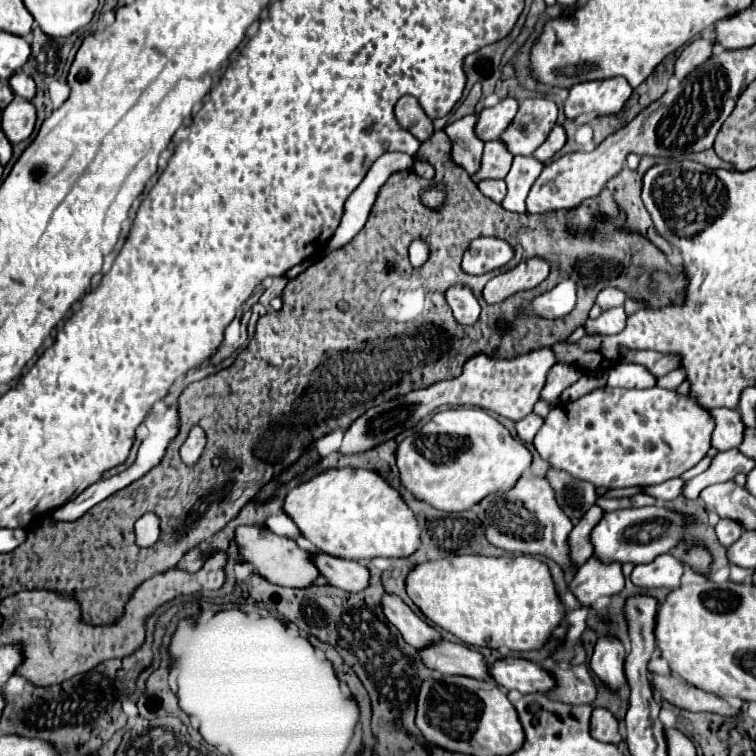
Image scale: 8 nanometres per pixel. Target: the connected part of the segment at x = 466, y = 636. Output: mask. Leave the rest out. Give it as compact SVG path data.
M511 554L501 558L447 556L435 562L423 562L407 574L405 592L431 622L457 636L461 642L479 648L505 646L509 650L537 650L549 640L549 634L565 616L565 608L559 602L547 564L527 554Z

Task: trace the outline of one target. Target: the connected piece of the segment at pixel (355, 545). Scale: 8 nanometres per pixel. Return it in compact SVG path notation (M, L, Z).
M325 470L289 488L283 510L317 550L331 556L347 560L371 560L377 556L403 558L419 548L419 524L415 524L415 516L403 504L397 490L371 470Z

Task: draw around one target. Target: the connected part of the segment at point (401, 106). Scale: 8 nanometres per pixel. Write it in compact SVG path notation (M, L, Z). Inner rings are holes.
M403 96L397 104L395 104L395 116L399 120L399 124L403 128L407 128L419 142L425 142L431 134L433 134L433 128L431 128L431 120L427 120L423 108L419 108L419 102L413 98L413 96ZM423 126L427 126L427 132L423 130ZM417 130L423 130L421 134L417 134Z

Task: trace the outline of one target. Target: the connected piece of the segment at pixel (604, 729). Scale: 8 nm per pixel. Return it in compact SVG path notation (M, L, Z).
M595 708L591 716L591 736L601 742L619 744L623 738L619 734L619 720L605 708Z

